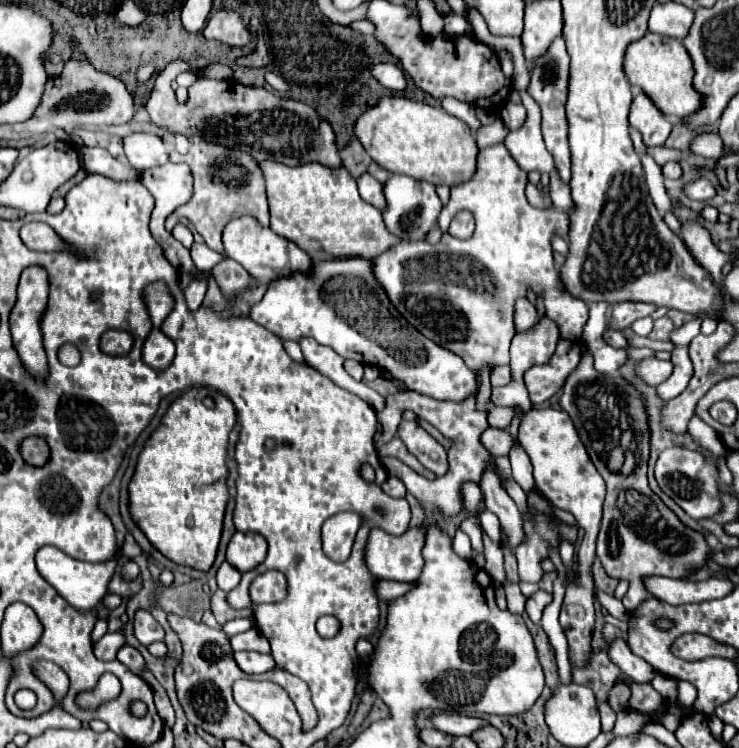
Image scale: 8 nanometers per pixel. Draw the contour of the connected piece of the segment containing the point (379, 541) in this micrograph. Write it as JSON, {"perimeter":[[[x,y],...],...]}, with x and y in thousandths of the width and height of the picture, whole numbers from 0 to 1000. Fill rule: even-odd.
{"perimeter":[[[506,706],[498,717],[493,749],[509,773],[558,778],[568,770],[574,757],[568,741],[571,730],[574,711],[566,706],[558,706],[544,717],[530,717]]]}

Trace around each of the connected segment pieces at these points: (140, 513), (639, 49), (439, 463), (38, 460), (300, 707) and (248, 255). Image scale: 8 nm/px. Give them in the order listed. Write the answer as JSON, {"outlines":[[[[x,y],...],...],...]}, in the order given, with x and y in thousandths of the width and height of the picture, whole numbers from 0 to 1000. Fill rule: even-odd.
{"outlines":[[[[260,519],[238,532],[225,553],[219,556],[217,570],[198,588],[181,636],[173,647],[173,682],[184,703],[195,711],[203,727],[219,738],[227,749],[279,765],[292,746],[303,682],[309,671],[309,626],[306,626],[306,594],[309,580],[319,564],[317,540],[298,524],[281,519]]],[[[877,43],[871,51],[853,56],[844,75],[844,96],[853,112],[863,115],[904,158],[928,158],[947,144],[947,126],[936,118],[936,80],[915,51]]],[[[544,561],[539,570],[539,586],[549,594],[552,604],[560,607],[571,623],[585,628],[590,636],[598,636],[606,628],[601,599],[574,575],[566,564]]],[[[32,586],[32,591],[27,591],[27,610],[41,623],[60,623],[68,612],[68,602],[60,586]]],[[[371,893],[371,901],[355,901],[355,904],[341,904],[341,909],[363,909],[363,912],[371,912],[371,914],[379,914],[390,930],[395,933],[403,955],[409,957],[409,976],[411,979],[419,979],[428,973],[428,965],[430,965],[430,955],[428,955],[428,947],[422,941],[422,933],[419,933],[419,922],[414,917],[411,909],[379,896],[379,893]]],[[[327,289],[309,297],[300,310],[300,326],[306,340],[314,348],[327,353],[338,369],[344,369],[352,380],[360,380],[360,382],[363,377],[371,377],[371,372],[387,372],[390,366],[401,366],[401,364],[417,366],[417,361],[422,361],[425,356],[422,345],[411,334],[406,334],[398,324],[371,313],[365,305],[355,305],[338,289]]]]}

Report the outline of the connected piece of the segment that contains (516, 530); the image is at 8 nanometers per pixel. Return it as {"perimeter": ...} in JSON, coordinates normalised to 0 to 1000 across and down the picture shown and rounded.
{"perimeter":[[[660,628],[660,634],[655,634],[655,639],[650,639],[650,655],[658,671],[658,679],[666,682],[674,693],[677,701],[687,717],[687,727],[679,733],[682,735],[682,749],[685,749],[685,767],[690,778],[701,778],[701,767],[698,767],[698,746],[693,743],[693,735],[709,722],[709,711],[706,711],[706,693],[701,684],[701,676],[696,674],[696,668],[687,663],[687,658],[682,655],[677,639],[671,636],[668,628]]]}

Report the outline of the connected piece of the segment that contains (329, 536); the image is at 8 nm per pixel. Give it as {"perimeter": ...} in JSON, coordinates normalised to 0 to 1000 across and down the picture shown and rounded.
{"perimeter":[[[463,684],[444,693],[436,703],[436,735],[452,751],[465,751],[474,743],[479,717],[490,691],[479,684]]]}

